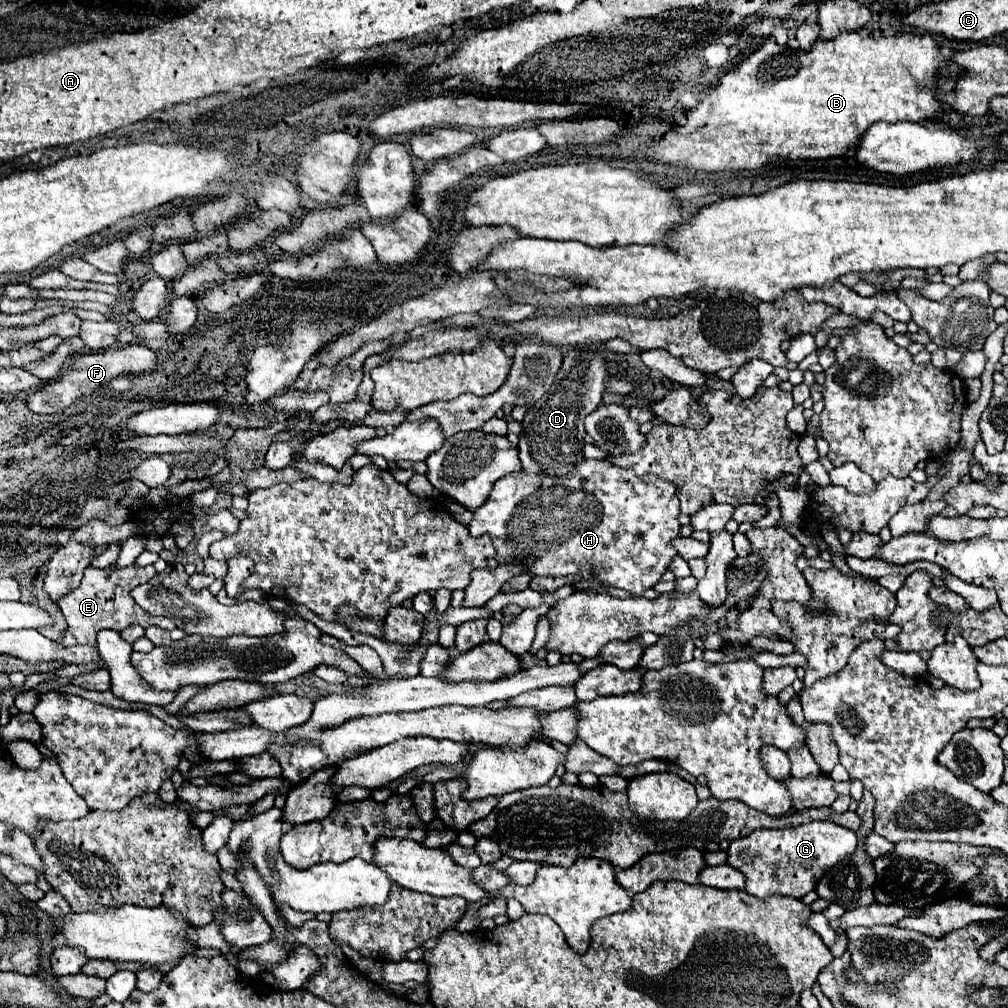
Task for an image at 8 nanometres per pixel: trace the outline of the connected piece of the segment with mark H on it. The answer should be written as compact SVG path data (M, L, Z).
M585 459L565 477L519 473L517 477L499 479L485 505L475 511L469 531L471 535L491 535L499 563L529 565L533 575L597 577L599 581L631 591L633 595L643 595L645 589L653 587L661 579L671 559L677 555L677 551L669 547L681 529L677 521L679 501L675 491L675 485L669 485L657 475L637 477L633 469L611 467L607 461Z

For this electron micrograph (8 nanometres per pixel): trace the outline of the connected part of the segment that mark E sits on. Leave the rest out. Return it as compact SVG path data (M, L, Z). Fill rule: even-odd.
M153 565L147 567L125 567L125 569L95 569L95 567L87 567L83 573L83 581L81 585L71 591L69 595L61 597L57 601L61 613L67 619L67 631L63 635L63 639L59 641L59 645L93 645L95 647L95 635L99 629L113 629L113 631L123 631L125 627L139 623L141 627L149 627L149 625L157 625L161 629L175 629L173 621L167 617L153 617L149 615L145 609L141 609L133 599L131 599L131 589L147 583L149 579L153 579L157 575L157 571L153 569Z

